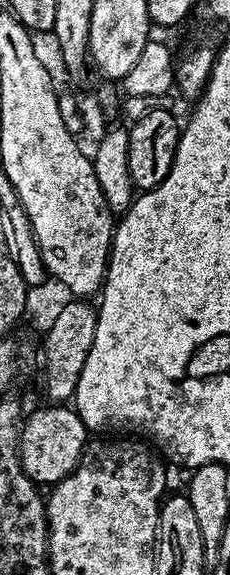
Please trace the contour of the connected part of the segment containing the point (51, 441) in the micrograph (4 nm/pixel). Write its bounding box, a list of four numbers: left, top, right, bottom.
[18,405,88,485]

